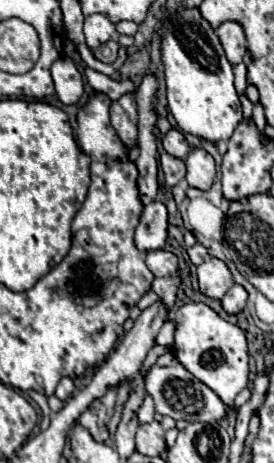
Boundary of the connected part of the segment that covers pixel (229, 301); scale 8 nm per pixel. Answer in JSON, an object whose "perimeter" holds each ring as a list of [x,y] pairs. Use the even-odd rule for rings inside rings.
{"perimeter":[[[234,284],[234,286],[226,292],[226,296],[222,298],[220,304],[222,304],[222,308],[224,308],[228,314],[240,314],[242,308],[246,306],[246,298],[248,298],[246,290],[244,290],[242,286]]]}

